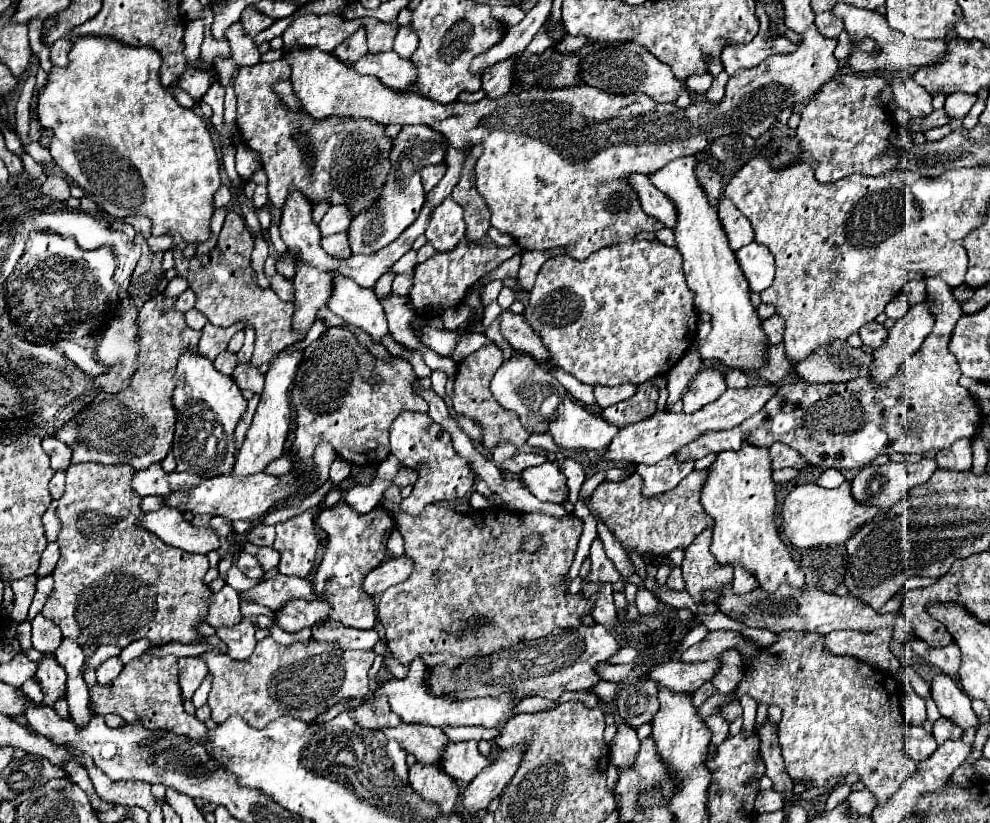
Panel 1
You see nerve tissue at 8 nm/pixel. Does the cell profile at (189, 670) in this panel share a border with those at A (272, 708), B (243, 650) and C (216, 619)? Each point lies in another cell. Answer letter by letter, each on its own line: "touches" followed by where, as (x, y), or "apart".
A: touches (204, 662)
B: apart
C: apart

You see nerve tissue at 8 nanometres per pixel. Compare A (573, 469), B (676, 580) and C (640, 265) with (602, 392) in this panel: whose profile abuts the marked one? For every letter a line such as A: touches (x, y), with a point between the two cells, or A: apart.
A: apart
B: apart
C: touches (616, 384)

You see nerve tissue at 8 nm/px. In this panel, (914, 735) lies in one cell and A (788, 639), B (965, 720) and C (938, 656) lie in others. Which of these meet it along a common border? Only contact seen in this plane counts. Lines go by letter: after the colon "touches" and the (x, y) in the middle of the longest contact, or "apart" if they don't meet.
A: touches (906, 749)
B: apart
C: apart

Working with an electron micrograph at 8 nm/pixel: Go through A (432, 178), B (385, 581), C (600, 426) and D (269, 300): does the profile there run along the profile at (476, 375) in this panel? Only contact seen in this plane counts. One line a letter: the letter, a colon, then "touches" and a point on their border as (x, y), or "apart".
A: apart
B: apart
C: touches (502, 406)
D: apart

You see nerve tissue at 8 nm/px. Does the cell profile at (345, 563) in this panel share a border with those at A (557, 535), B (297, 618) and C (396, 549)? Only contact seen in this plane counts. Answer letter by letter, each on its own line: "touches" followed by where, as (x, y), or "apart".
A: touches (390, 512)
B: touches (330, 607)
C: touches (387, 542)

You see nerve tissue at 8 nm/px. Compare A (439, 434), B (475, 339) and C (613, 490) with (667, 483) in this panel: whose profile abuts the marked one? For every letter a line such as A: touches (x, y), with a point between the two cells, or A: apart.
A: apart
B: apart
C: touches (661, 492)

